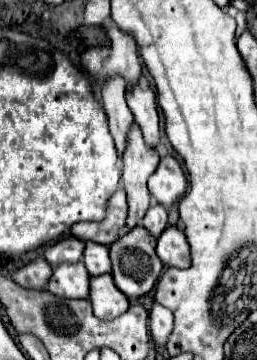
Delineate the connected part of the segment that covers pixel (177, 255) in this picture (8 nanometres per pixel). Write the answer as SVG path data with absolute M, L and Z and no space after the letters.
M168 226L160 234L156 254L166 266L174 266L174 268L188 268L190 266L188 238L178 226Z

